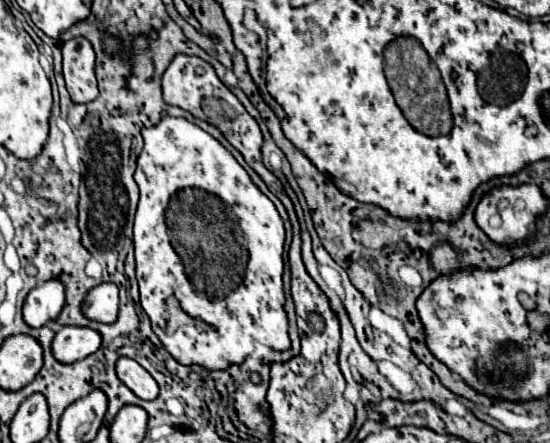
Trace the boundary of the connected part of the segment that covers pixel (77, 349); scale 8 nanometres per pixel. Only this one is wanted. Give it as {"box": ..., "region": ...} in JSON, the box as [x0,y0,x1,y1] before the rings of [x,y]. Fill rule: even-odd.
{"box":[53,326,101,364],"region":[[[63,326],[53,338],[53,356],[63,364],[71,364],[97,352],[99,346],[101,334],[97,330],[85,326]]]}

